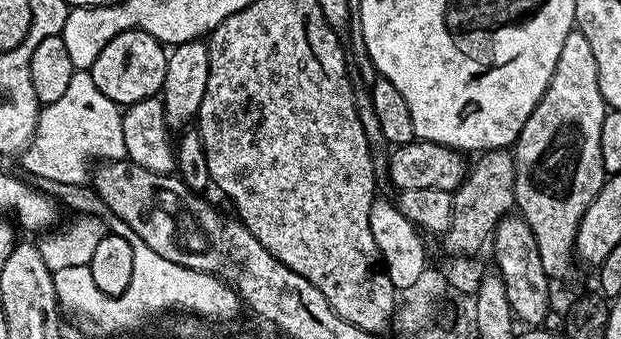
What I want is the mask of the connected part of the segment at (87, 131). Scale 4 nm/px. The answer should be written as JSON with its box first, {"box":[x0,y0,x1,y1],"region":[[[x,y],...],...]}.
{"box":[20,69,126,185],"region":[[[77,69],[63,97],[41,107],[34,137],[20,154],[23,168],[48,184],[85,185],[90,178],[90,160],[126,159],[122,113],[118,104],[97,89],[87,69]]]}

